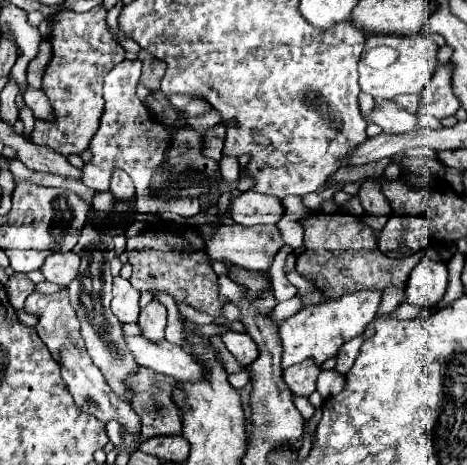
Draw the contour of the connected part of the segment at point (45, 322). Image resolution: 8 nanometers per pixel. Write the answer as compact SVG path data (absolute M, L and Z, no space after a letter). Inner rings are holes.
M63 287L61 291L53 293L53 295L41 295L41 293L31 293L25 301L25 313L31 313L37 317L37 325L35 325L35 331L37 335L41 337L41 341L47 345L49 353L53 355L53 359L59 363L61 367L61 375L63 375L63 381L67 385L67 391L71 393L71 397L75 399L77 407L81 407L85 413L97 417L99 421L107 423L111 419L119 421L121 425L127 425L129 433L125 435L125 447L131 447L133 445L133 433L141 427L141 421L139 417L135 415L135 411L123 403L111 389L109 385L105 383L101 371L91 363L91 357L85 349L85 343L81 339L81 333L79 333L79 321L75 317L75 309L71 307L69 303L69 293L67 289Z

